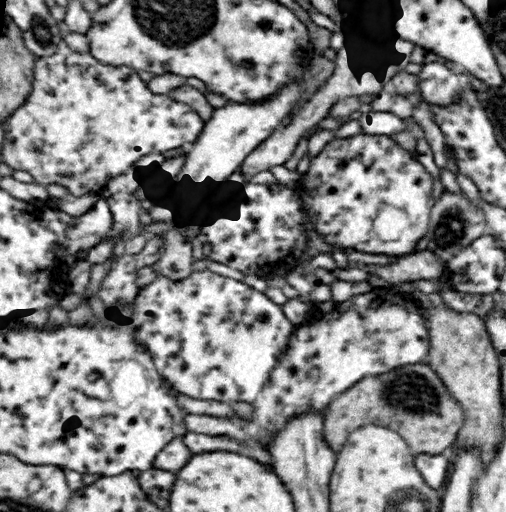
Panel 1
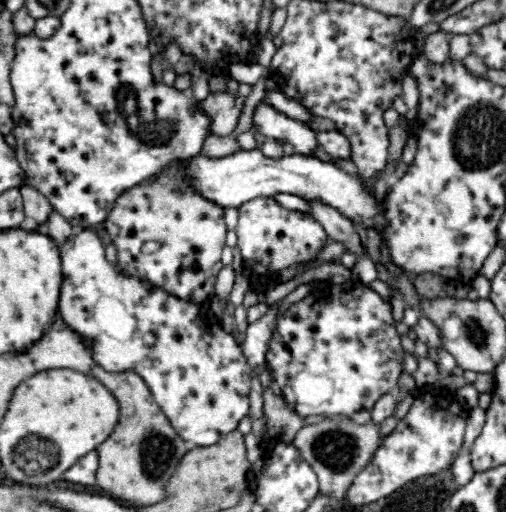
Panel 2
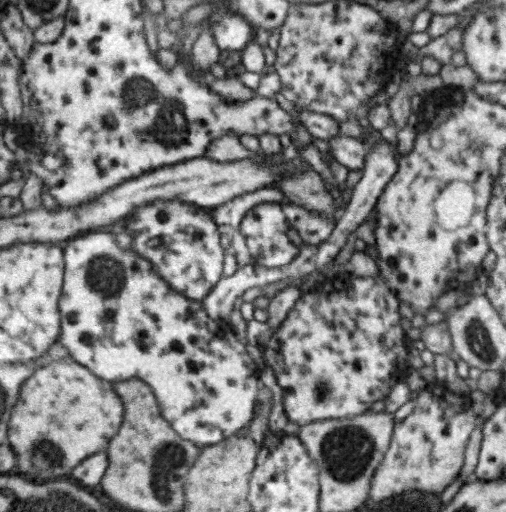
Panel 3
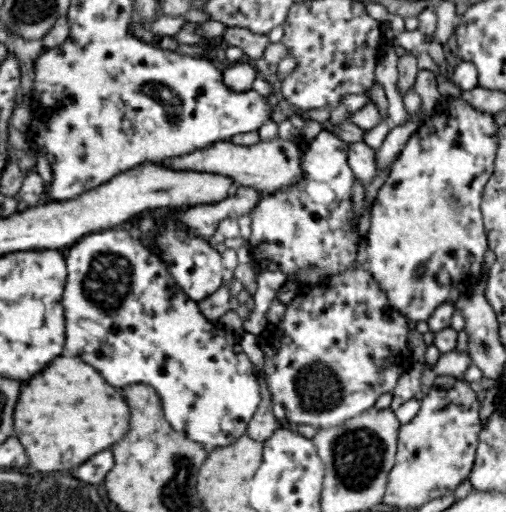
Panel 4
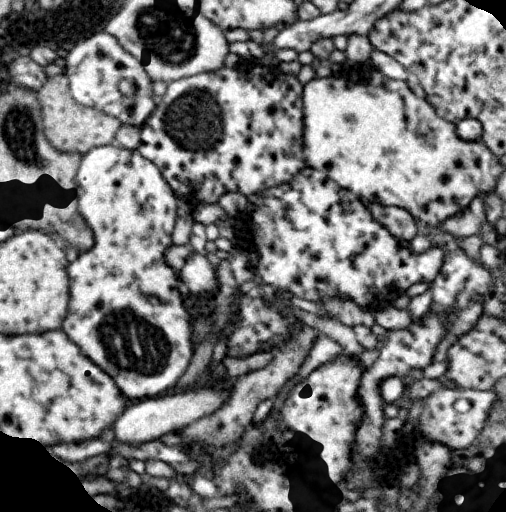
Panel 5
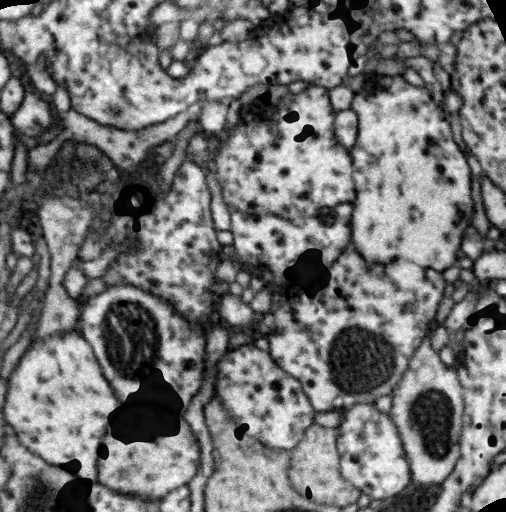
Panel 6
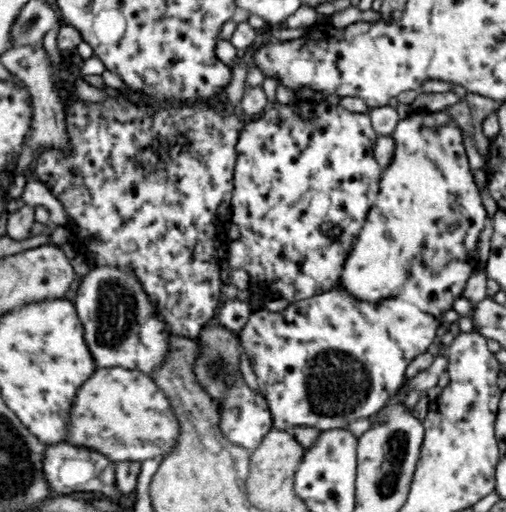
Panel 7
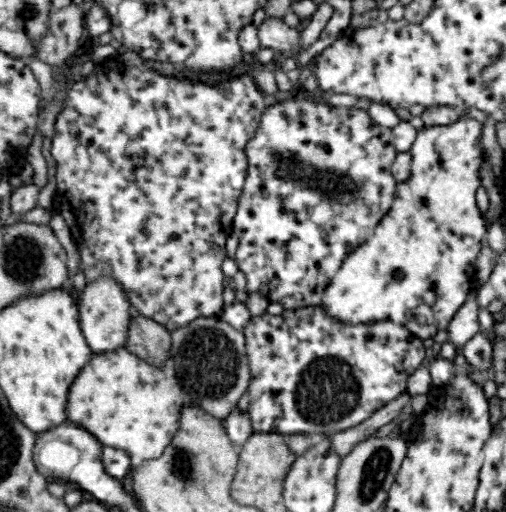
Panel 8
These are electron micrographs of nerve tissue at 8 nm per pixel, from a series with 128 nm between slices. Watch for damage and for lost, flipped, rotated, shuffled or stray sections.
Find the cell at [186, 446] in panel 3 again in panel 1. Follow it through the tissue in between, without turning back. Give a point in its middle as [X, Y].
[413, 398]

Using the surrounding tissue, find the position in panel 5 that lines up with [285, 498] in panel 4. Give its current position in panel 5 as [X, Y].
[90, 73]

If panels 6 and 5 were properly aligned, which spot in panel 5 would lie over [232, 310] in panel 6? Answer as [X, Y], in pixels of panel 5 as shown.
[194, 256]

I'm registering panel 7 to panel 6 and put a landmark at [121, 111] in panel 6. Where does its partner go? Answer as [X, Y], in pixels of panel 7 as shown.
[160, 84]

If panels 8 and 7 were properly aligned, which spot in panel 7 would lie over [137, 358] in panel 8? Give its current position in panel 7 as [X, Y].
[147, 368]

